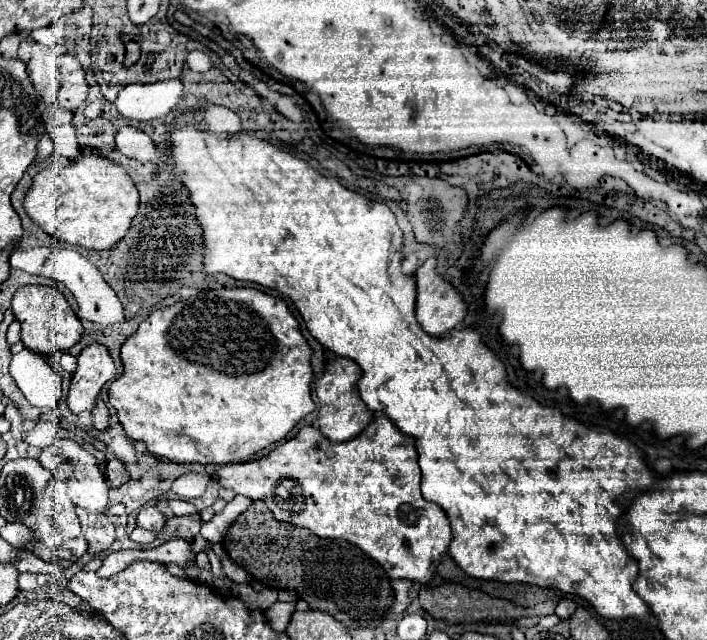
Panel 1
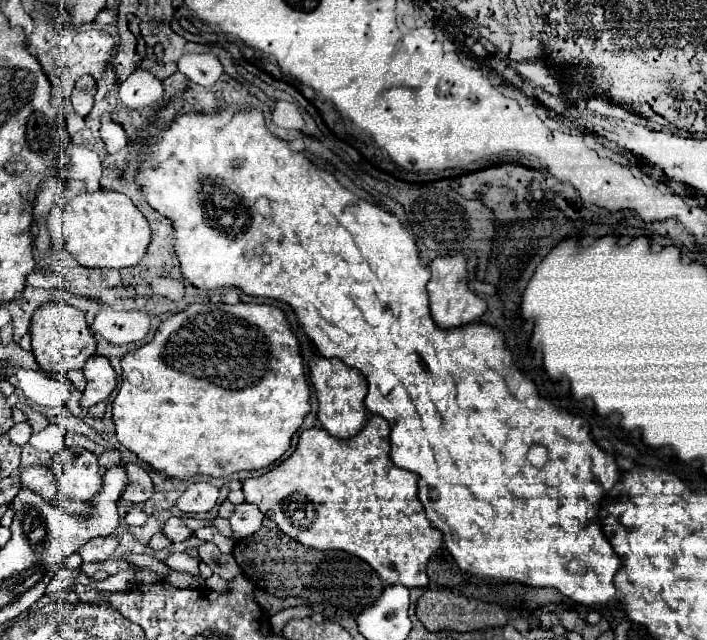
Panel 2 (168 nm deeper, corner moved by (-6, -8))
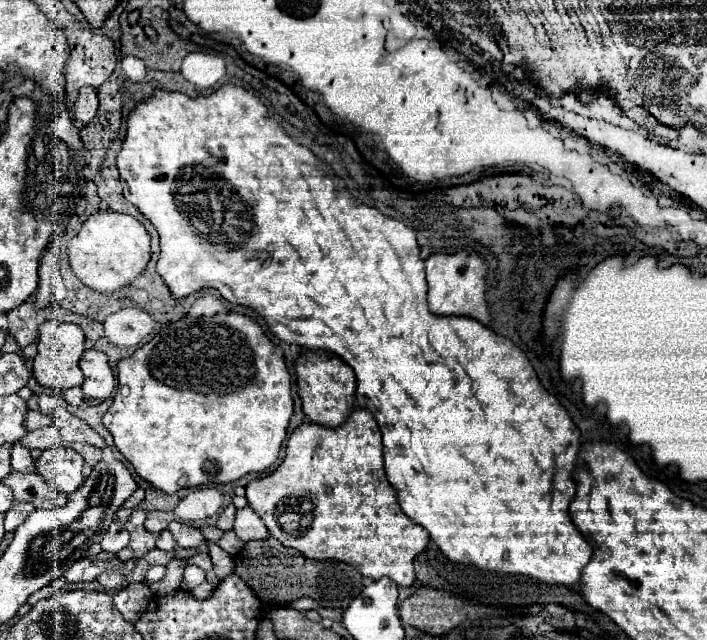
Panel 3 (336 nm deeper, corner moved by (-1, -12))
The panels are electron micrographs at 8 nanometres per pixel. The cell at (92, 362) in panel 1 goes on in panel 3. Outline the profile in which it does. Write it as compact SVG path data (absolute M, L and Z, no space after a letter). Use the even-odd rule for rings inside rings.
M86 350L80 360L80 370L84 372L84 384L82 384L84 398L106 400L114 394L116 380L108 366L106 354L98 350Z

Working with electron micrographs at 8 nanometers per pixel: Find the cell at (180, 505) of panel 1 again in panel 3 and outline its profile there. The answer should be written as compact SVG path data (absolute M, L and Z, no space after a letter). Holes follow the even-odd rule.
M208 542L208 552L210 552L210 558L212 558L212 562L214 562L214 572L216 572L216 576L218 576L220 580L234 572L232 556L230 556L228 552L224 552L216 542Z

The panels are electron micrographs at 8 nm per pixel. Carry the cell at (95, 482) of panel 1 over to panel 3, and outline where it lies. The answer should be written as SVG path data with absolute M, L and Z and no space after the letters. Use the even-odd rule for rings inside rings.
M54 446L44 450L42 456L36 460L36 468L38 474L44 476L64 496L76 492L86 480L82 474L84 458L76 450L64 446Z

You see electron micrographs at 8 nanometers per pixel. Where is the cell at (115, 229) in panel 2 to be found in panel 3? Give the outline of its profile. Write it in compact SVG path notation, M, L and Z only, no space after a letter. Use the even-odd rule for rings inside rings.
M100 210L86 218L78 234L68 242L72 272L92 290L110 294L130 284L150 260L150 234L136 218L112 210Z

